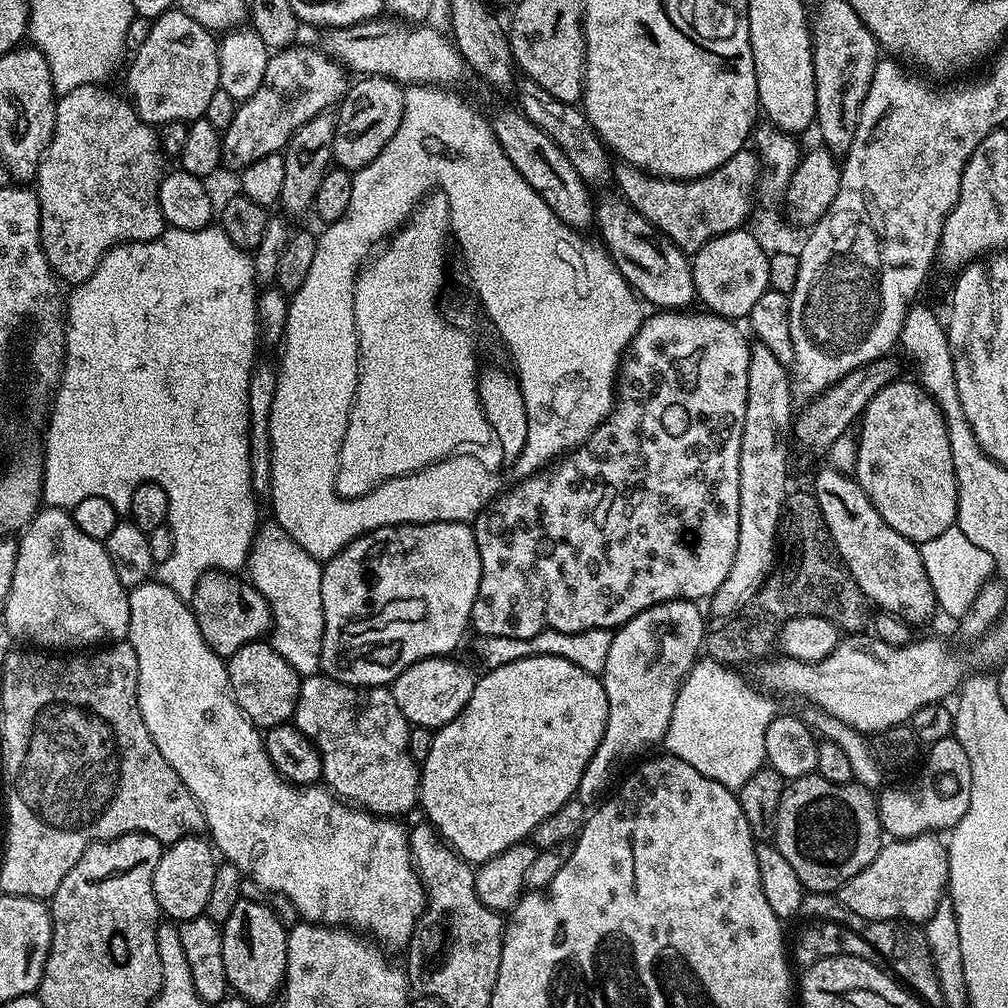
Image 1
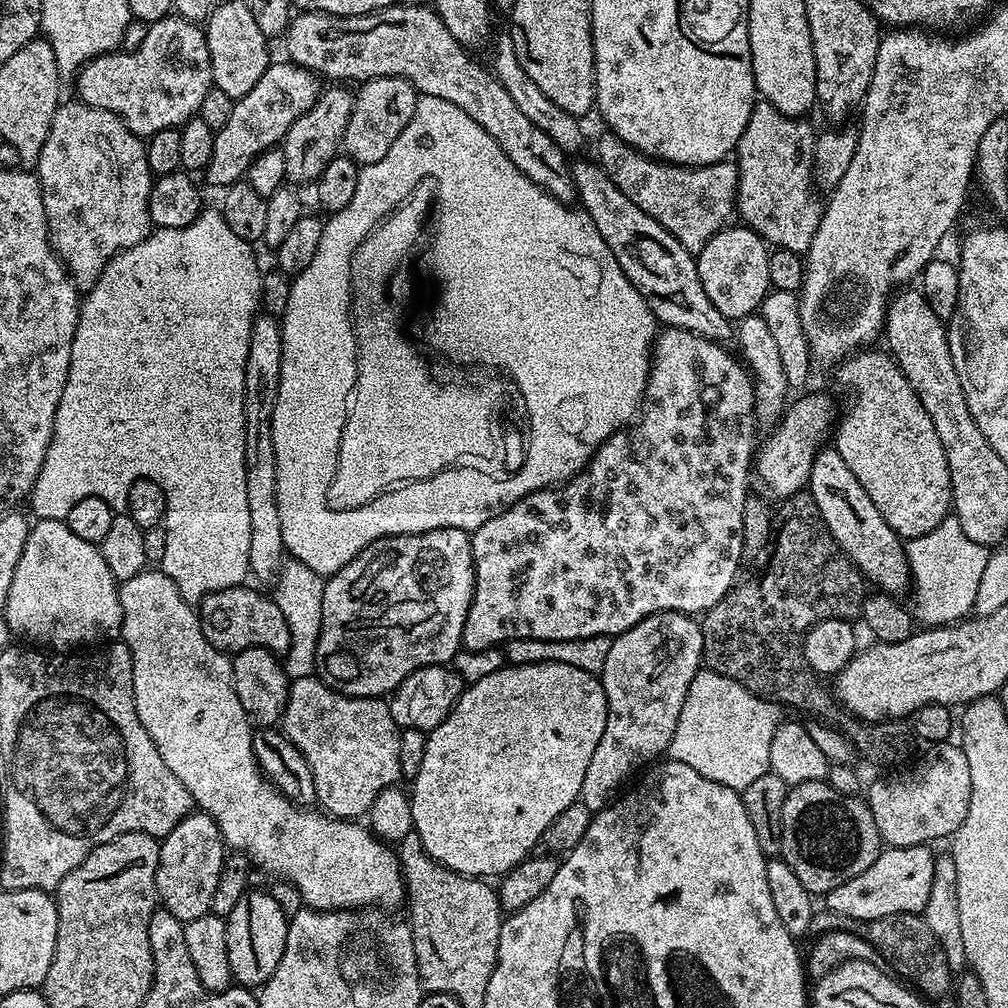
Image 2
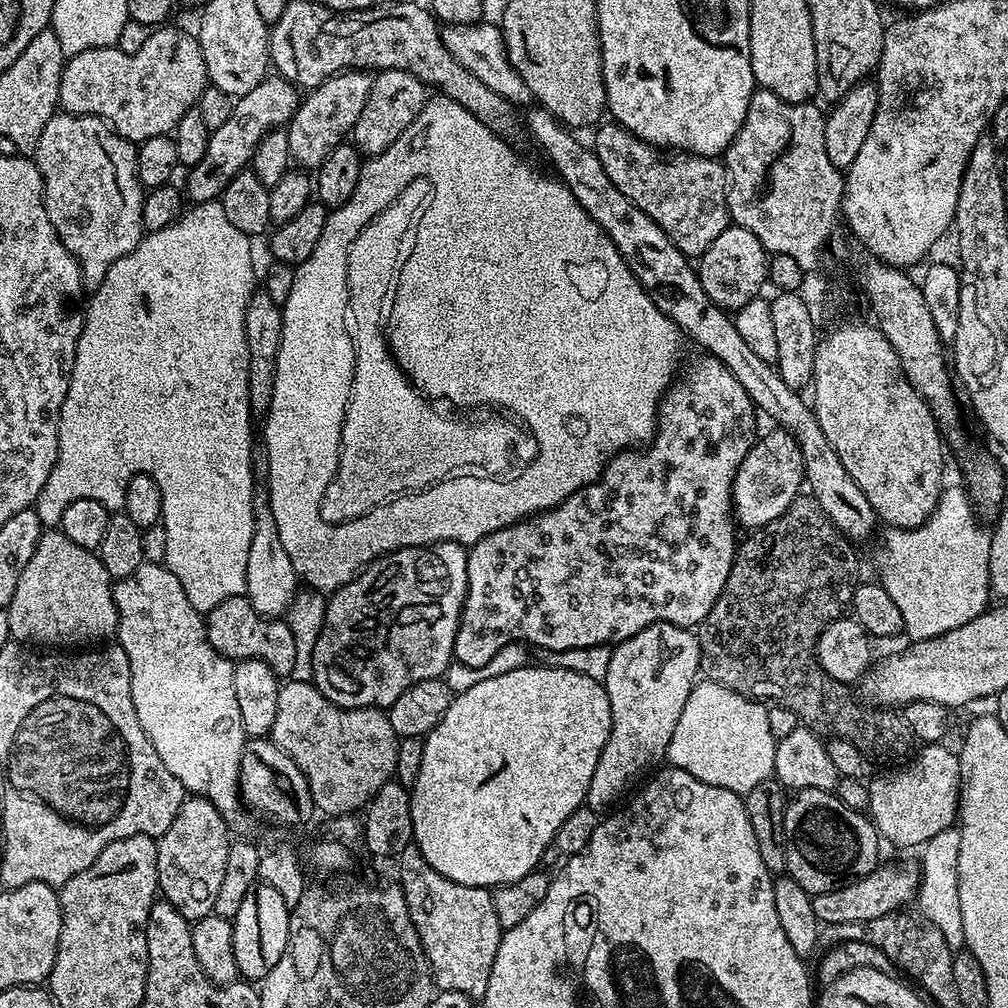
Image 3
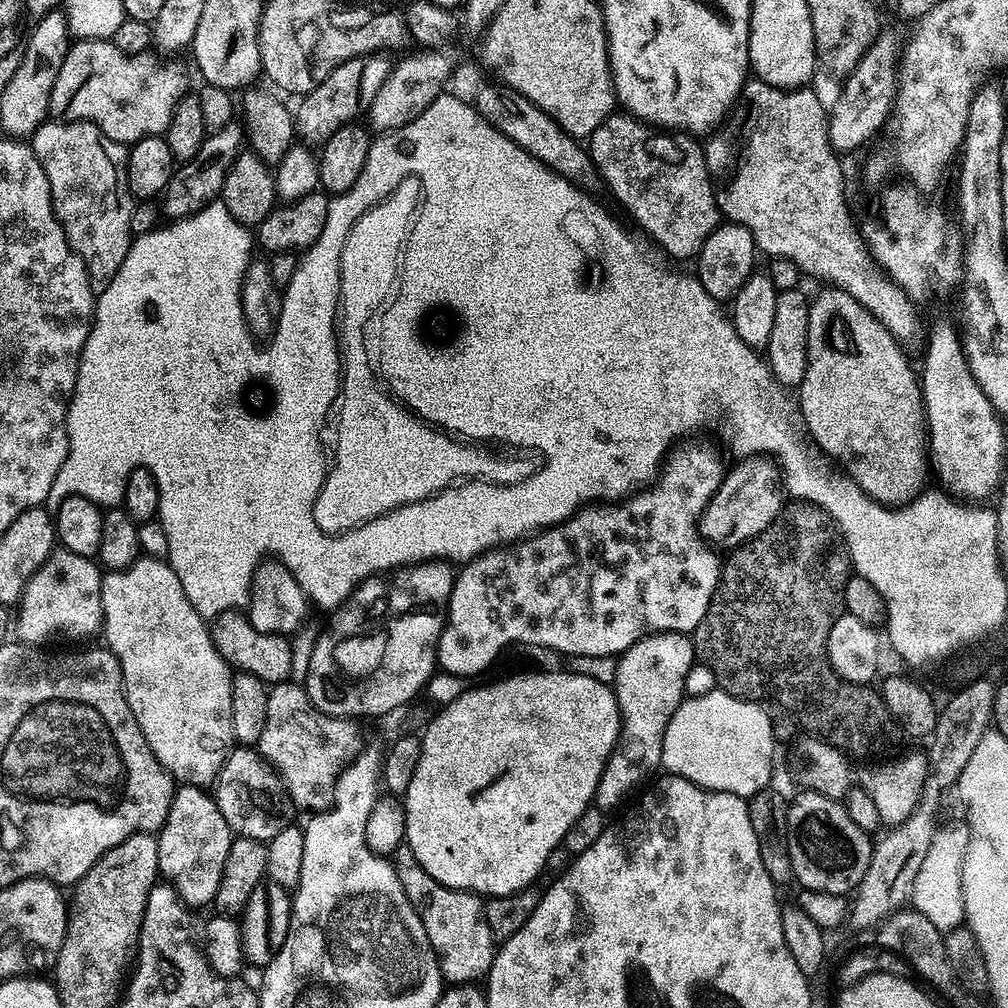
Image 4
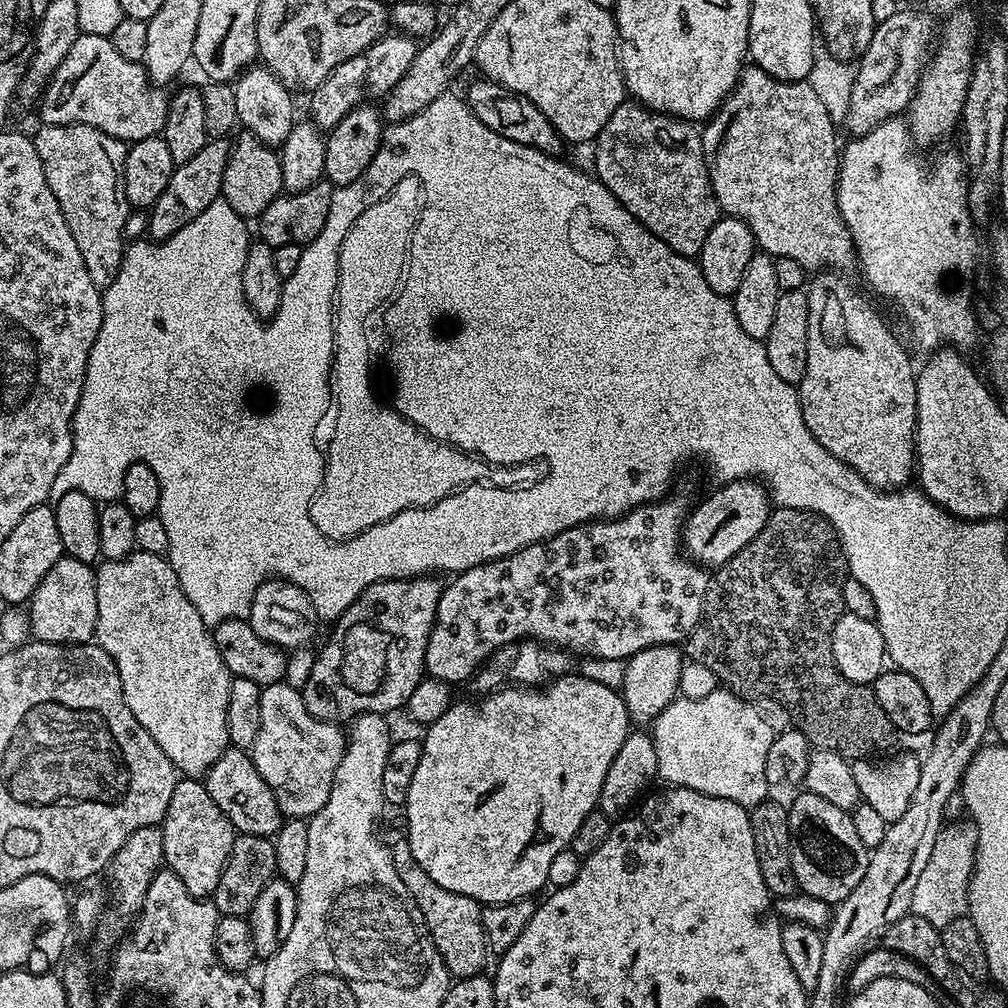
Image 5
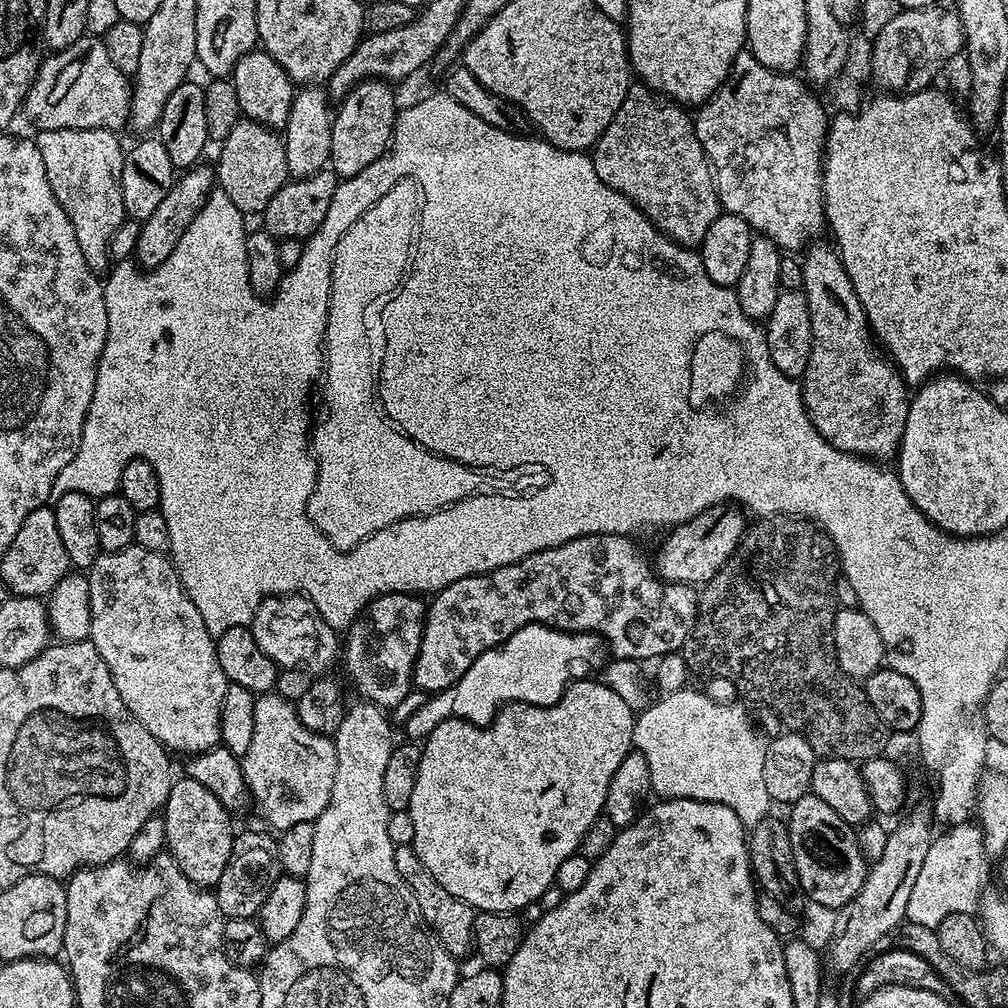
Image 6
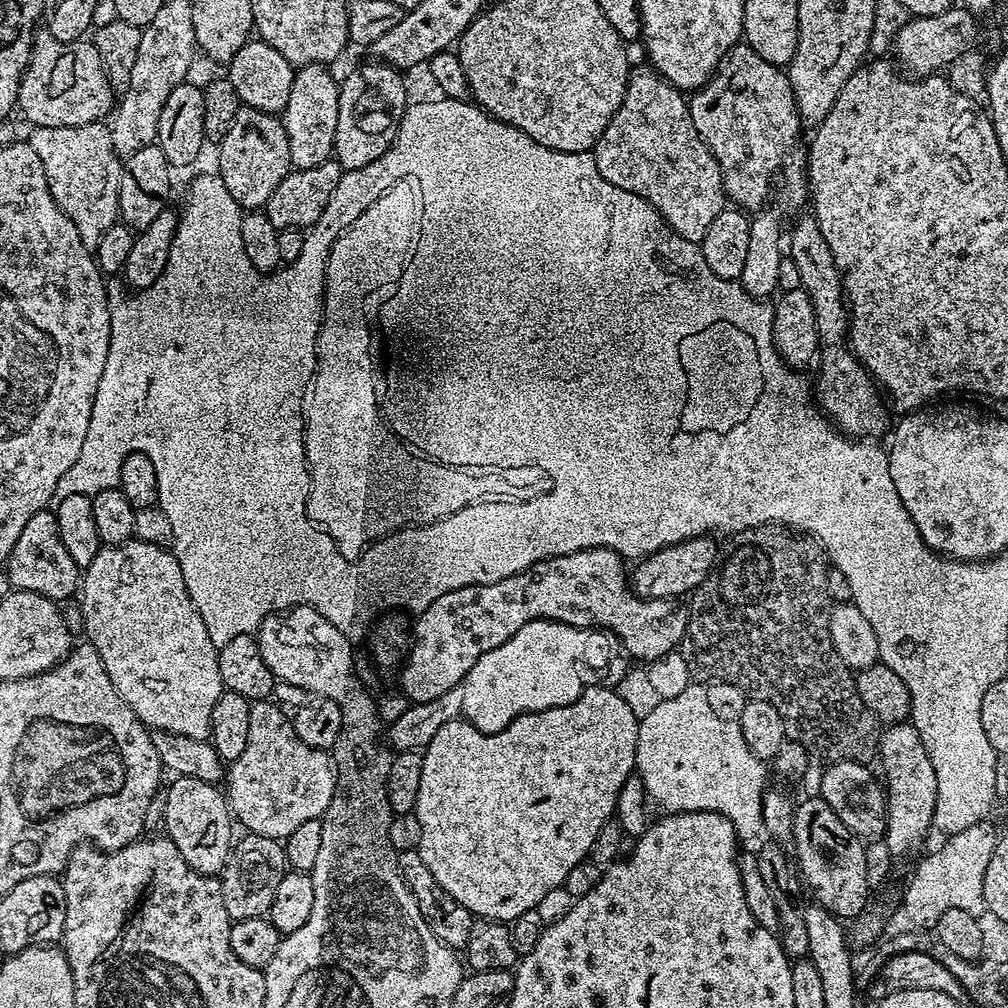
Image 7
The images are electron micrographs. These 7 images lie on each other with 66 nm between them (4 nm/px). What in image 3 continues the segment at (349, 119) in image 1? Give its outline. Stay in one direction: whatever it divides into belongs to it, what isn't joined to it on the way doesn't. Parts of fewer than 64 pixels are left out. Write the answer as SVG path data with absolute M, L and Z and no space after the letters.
M385 68L375 73L370 90L370 98L366 102L366 110L362 110L358 122L350 133L351 143L356 145L358 151L365 157L382 154L418 118L418 114L430 99L429 89L417 76L406 70Z

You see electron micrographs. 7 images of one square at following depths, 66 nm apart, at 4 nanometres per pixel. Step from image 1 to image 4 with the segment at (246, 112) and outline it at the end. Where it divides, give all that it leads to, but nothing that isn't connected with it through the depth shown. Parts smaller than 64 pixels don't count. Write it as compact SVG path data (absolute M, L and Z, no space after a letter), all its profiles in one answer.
M233 122L226 125L222 130L207 133L198 154L194 154L194 158L183 161L173 171L170 182L162 193L162 201L164 200L162 212L165 217L192 216L219 197L222 186L226 182L226 174L236 157L240 155L242 145L246 140L245 129L241 125L239 128L238 124Z

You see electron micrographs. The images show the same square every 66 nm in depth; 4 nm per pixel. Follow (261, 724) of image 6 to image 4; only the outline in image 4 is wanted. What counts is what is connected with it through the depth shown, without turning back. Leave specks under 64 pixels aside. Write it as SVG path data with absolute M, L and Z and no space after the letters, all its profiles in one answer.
M296 682L271 685L266 702L266 726L258 751L284 781L297 809L324 811L336 799L336 788L344 769L362 752L360 728L355 719L331 716L310 702L308 693Z

